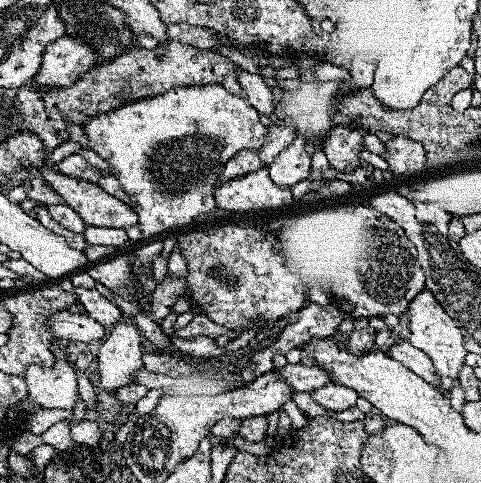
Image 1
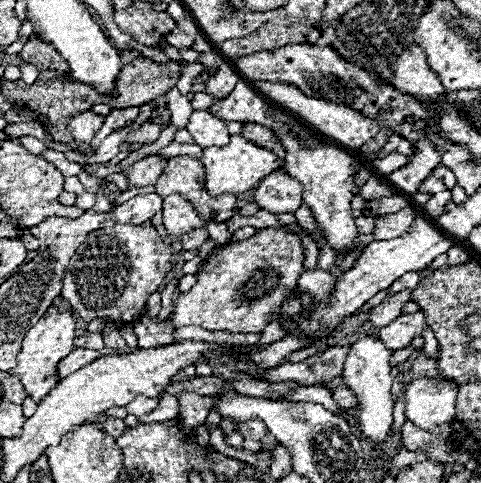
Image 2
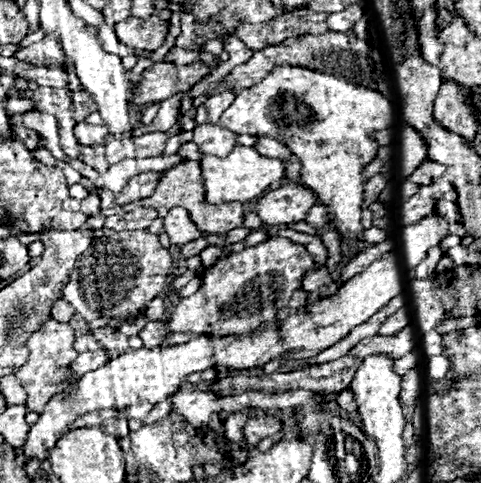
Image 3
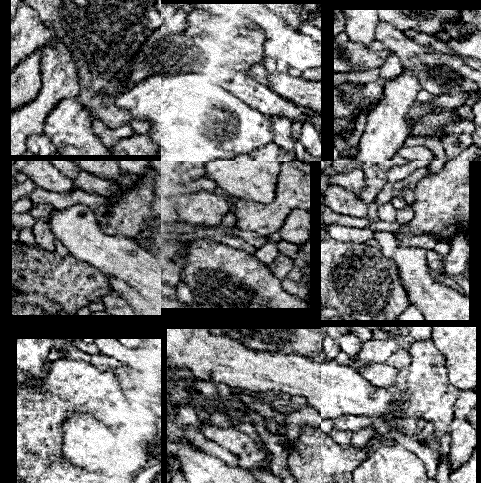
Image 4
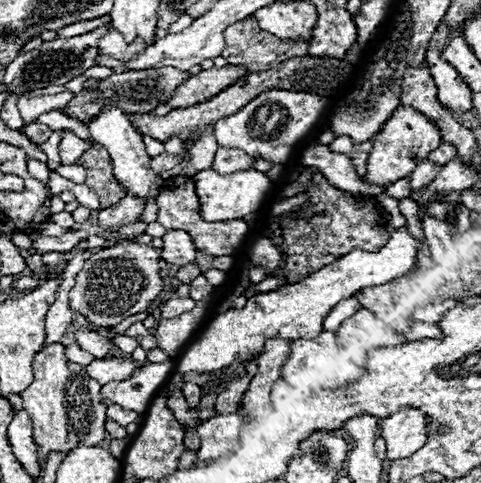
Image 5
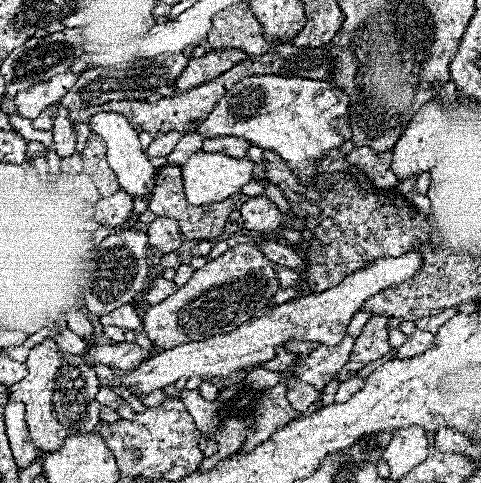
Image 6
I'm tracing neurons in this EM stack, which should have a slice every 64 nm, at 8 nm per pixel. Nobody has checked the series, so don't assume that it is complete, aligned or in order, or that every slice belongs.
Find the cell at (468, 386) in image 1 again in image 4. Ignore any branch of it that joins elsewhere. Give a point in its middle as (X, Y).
(467, 399)

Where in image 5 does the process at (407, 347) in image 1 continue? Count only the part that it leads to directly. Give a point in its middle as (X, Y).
(112, 369)

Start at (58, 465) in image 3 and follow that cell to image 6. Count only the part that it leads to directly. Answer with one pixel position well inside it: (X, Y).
(85, 466)

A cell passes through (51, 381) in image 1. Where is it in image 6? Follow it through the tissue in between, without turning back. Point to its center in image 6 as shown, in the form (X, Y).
(410, 448)

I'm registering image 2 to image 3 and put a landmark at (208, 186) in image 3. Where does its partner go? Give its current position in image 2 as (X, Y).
(207, 176)

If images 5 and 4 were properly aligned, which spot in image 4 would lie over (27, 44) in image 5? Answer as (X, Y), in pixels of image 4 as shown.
(464, 54)

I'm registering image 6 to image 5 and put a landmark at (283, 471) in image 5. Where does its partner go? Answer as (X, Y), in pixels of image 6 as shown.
(289, 482)

